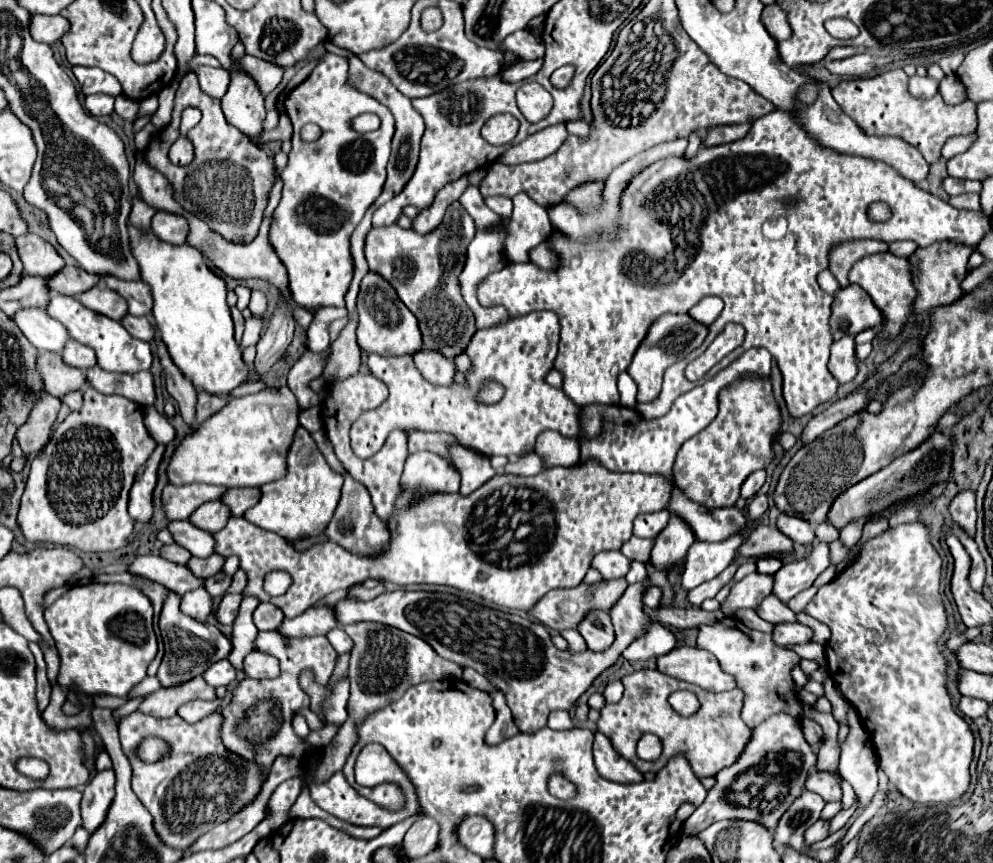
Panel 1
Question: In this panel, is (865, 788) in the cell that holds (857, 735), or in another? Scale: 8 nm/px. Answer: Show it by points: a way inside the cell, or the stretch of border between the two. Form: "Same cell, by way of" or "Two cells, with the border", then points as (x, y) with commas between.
Same cell, by way of (860, 779)

